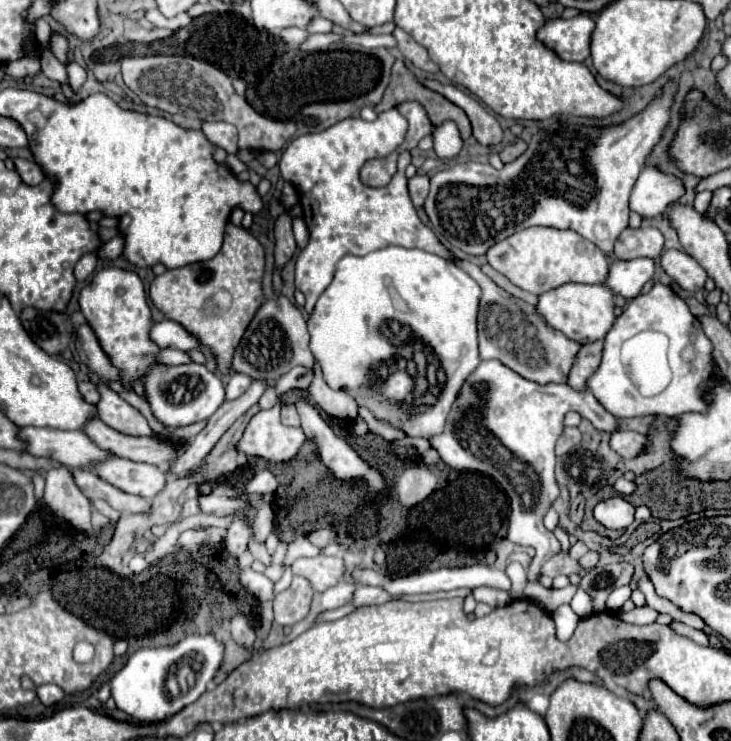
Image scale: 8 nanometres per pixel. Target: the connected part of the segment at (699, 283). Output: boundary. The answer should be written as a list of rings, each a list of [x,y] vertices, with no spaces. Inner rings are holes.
[[[666,250],[662,254],[662,268],[670,278],[678,282],[682,290],[688,290],[688,292],[696,292],[704,288],[704,282],[708,278],[704,268],[692,256],[680,250]]]

